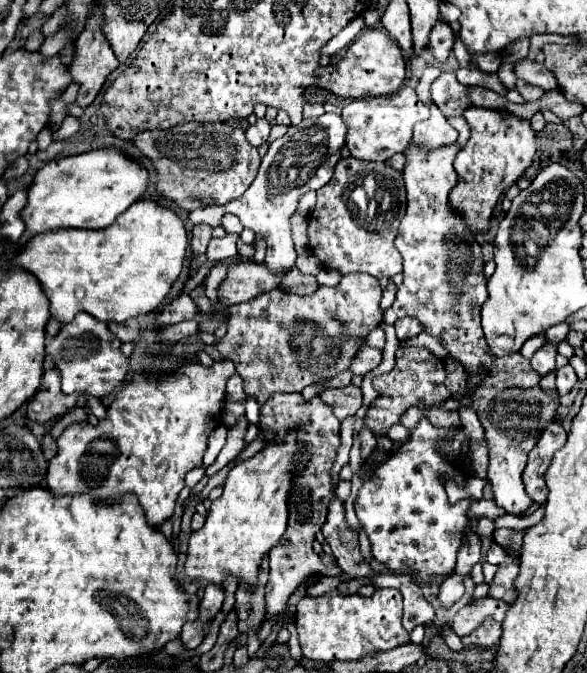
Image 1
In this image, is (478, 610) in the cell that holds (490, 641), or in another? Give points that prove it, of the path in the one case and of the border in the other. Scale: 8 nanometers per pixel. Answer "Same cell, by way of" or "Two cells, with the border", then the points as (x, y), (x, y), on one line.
Two cells, with the border (461, 638), (470, 635), (485, 619), (488, 619), (490, 617), (492, 617), (494, 620), (497, 620), (499, 623), (502, 623)

